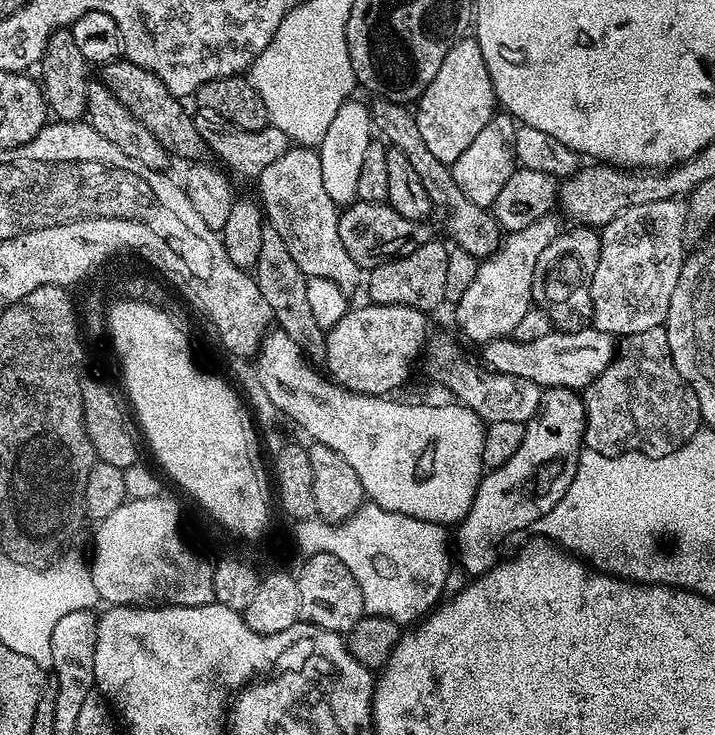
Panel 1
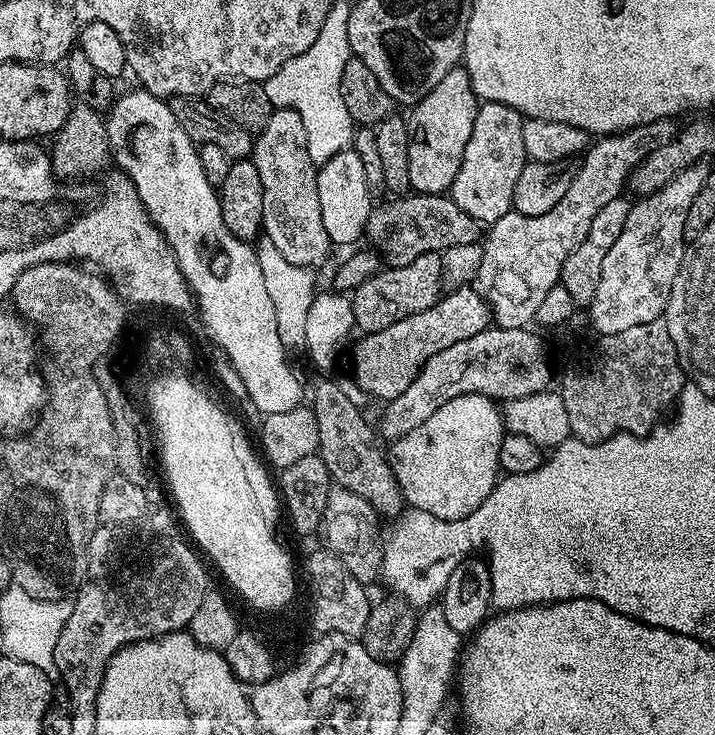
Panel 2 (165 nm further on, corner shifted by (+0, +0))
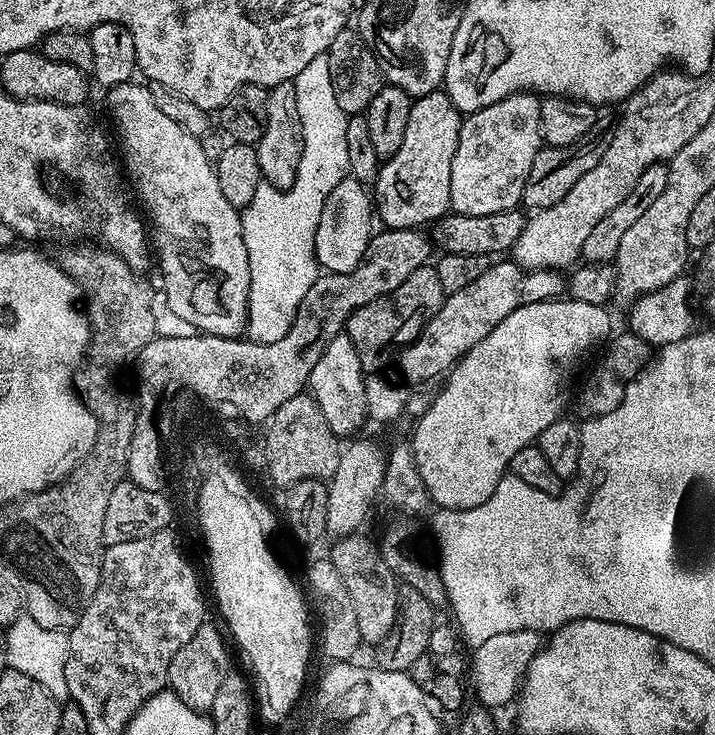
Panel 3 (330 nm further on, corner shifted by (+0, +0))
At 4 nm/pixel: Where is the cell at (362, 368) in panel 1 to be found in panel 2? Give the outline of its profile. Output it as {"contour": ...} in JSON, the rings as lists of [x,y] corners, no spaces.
{"contour":[[[475,287],[458,288],[441,295],[440,301],[430,310],[422,310],[422,314],[410,314],[410,318],[402,318],[402,322],[394,322],[394,326],[386,326],[386,330],[369,332],[355,341],[352,352],[352,376],[356,384],[368,396],[379,402],[387,402],[398,398],[410,382],[422,370],[422,366],[438,350],[446,350],[446,346],[454,346],[454,342],[462,342],[466,338],[474,338],[474,334],[482,334],[493,323],[492,314],[488,311],[488,303],[477,294]]]}

